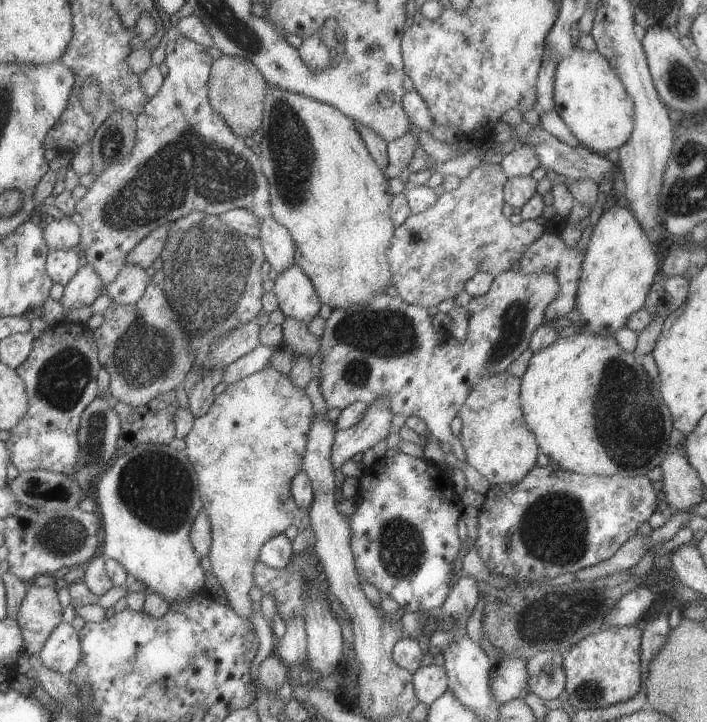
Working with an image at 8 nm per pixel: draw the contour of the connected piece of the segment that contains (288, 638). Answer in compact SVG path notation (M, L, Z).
M301 617L287 620L284 636L278 640L277 654L287 667L299 666L304 669L306 662L306 630Z

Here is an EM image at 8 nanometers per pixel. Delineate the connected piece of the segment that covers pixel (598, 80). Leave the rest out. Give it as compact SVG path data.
M574 50L567 57L561 58L554 72L553 85L554 111L565 122L573 136L580 144L595 152L607 153L613 148L619 148L628 141L634 125L634 106L616 72L596 50L585 52Z

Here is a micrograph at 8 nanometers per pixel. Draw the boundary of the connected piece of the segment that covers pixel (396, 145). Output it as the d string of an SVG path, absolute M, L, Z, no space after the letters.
M407 131L403 136L386 143L387 164L382 168L382 173L389 178L397 178L403 168L409 167L409 160L415 150L416 137Z

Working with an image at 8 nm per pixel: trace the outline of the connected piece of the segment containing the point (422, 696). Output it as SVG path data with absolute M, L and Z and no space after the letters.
M423 665L412 672L412 685L419 702L429 706L447 689L447 675L443 667Z

